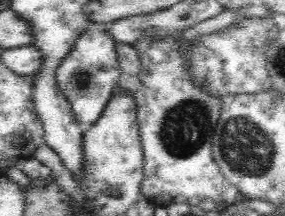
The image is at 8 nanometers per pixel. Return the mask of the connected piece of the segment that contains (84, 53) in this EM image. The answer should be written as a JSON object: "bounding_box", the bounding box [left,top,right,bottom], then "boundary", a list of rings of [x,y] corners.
{"bounding_box":[56,30,122,134],"boundary":[[[105,30],[85,31],[75,40],[74,47],[64,56],[56,71],[58,88],[71,104],[72,113],[83,134],[100,119],[108,101],[112,99],[114,89],[118,86],[118,78],[122,73],[118,66],[116,45]]]}

